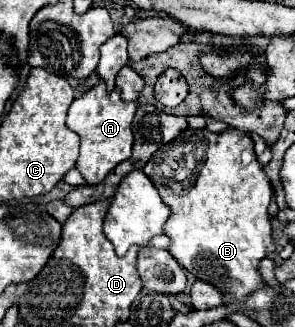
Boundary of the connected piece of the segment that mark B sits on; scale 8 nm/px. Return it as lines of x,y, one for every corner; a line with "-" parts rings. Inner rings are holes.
186,129
180,137
176,137
174,143
168,143
162,151
152,155
152,159
144,165
144,173
156,185
164,203
170,207
170,217
164,223
164,235
170,237
170,255
186,271
214,285
224,295
222,305
244,305
250,293
266,285
258,265
276,249
270,217
266,213
272,199
272,187
254,155
252,139
244,131
228,129
220,135
214,135
206,129

